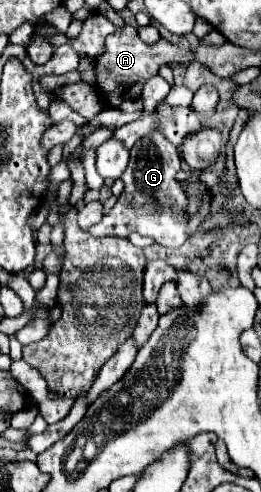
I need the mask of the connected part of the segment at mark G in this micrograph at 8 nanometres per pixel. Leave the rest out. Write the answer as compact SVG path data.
M152 130L144 138L140 138L130 150L130 162L120 180L126 184L126 190L120 194L110 212L92 228L88 234L92 236L116 236L130 238L130 234L138 232L142 236L150 236L156 244L166 248L180 248L186 240L186 194L174 178L180 170L180 152L178 148L160 134L160 130Z

